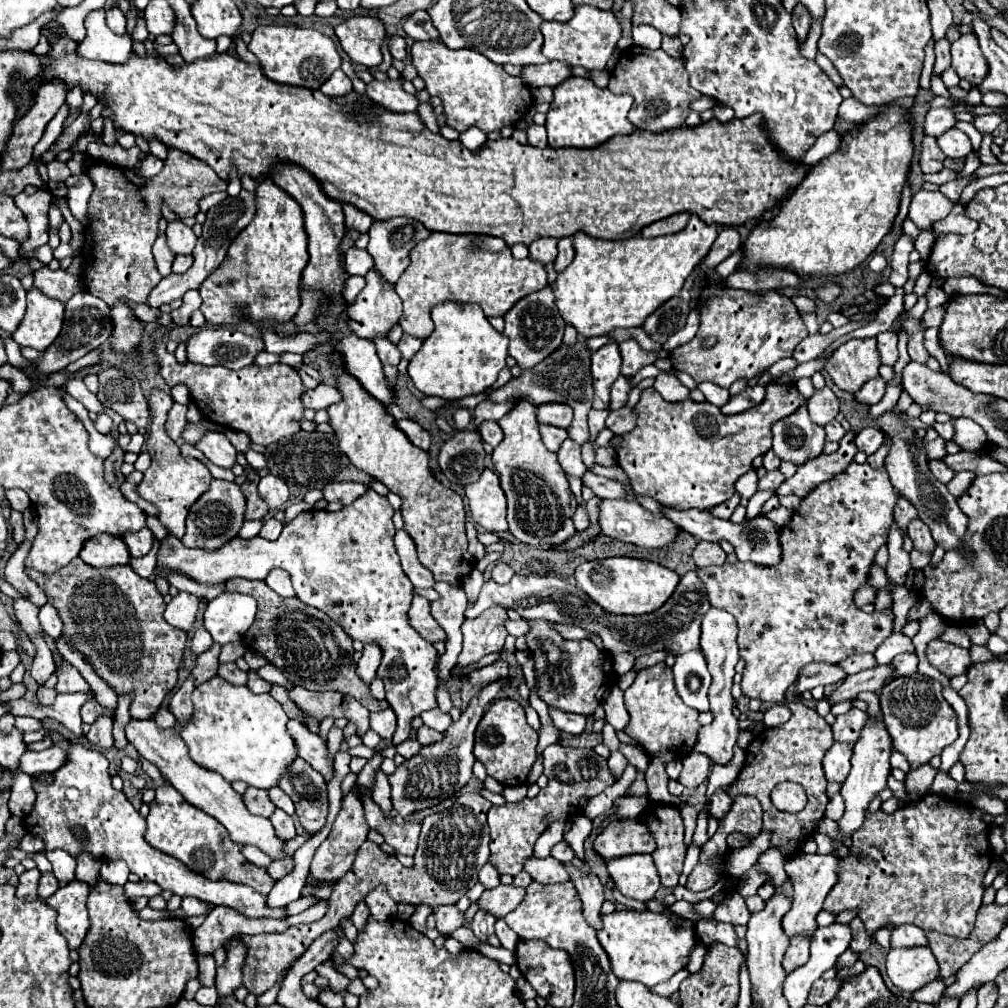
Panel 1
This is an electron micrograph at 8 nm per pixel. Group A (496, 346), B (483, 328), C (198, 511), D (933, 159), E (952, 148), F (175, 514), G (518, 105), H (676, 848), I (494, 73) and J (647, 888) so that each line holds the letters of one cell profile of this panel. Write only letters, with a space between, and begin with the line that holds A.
A B
C
D
E
F
G I
H
J

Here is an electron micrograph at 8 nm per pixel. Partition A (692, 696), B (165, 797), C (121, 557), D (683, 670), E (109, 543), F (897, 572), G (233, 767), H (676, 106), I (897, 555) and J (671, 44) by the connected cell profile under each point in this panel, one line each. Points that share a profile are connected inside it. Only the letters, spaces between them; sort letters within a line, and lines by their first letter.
A D
B
C E
F I
G
H
J

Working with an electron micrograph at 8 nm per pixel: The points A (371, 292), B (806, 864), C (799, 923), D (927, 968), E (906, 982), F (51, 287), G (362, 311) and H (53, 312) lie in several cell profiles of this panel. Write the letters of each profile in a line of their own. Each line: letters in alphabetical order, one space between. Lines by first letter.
A G
B C
D E
F
H

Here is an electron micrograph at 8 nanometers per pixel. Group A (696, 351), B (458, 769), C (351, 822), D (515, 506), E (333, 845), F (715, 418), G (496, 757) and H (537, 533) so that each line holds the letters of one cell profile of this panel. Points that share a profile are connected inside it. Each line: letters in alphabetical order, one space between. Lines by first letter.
A
B
C E
D H
F
G

